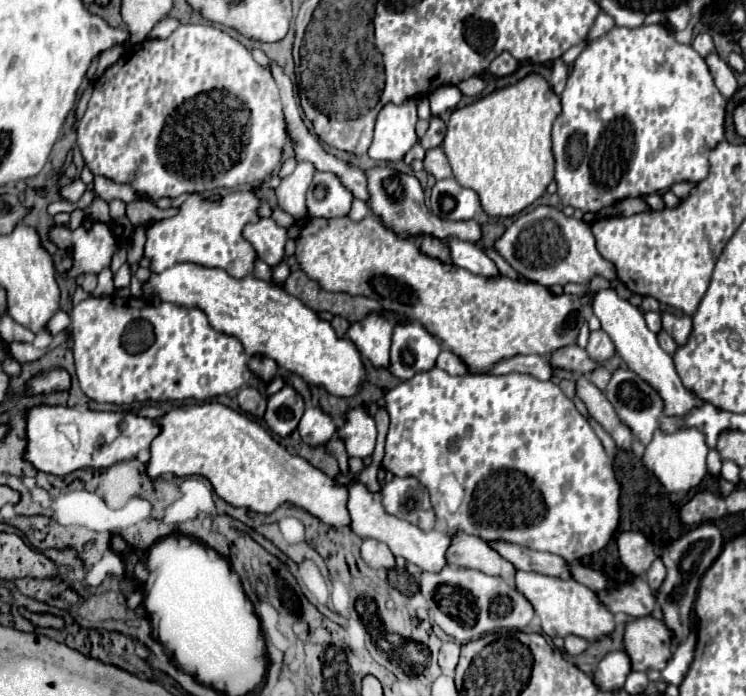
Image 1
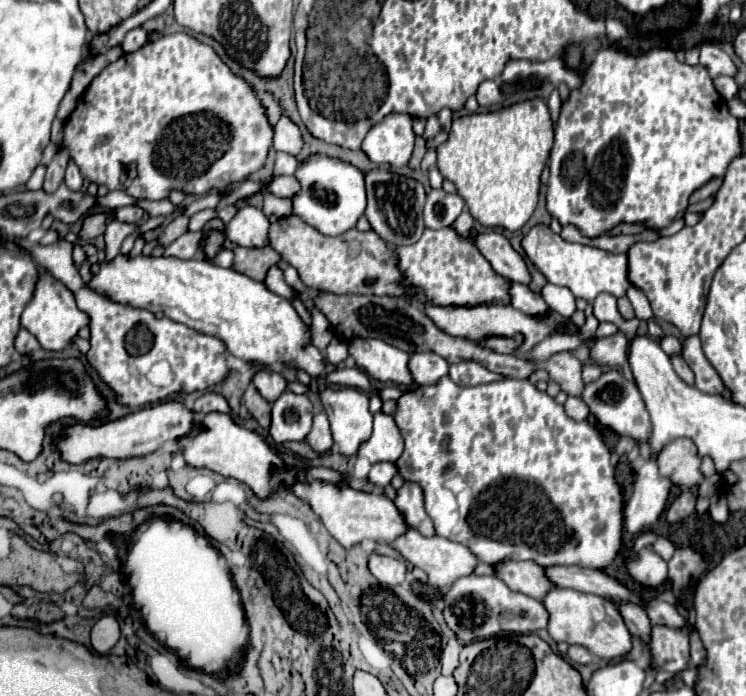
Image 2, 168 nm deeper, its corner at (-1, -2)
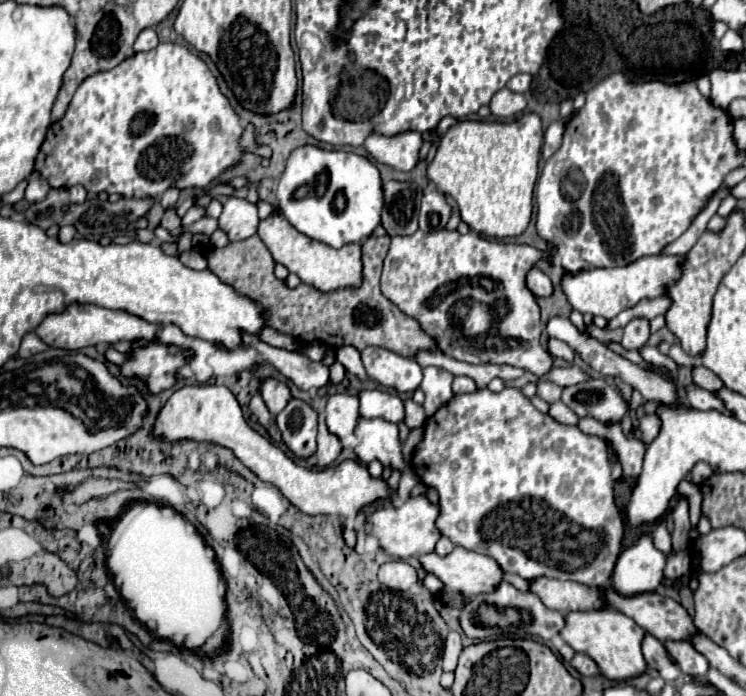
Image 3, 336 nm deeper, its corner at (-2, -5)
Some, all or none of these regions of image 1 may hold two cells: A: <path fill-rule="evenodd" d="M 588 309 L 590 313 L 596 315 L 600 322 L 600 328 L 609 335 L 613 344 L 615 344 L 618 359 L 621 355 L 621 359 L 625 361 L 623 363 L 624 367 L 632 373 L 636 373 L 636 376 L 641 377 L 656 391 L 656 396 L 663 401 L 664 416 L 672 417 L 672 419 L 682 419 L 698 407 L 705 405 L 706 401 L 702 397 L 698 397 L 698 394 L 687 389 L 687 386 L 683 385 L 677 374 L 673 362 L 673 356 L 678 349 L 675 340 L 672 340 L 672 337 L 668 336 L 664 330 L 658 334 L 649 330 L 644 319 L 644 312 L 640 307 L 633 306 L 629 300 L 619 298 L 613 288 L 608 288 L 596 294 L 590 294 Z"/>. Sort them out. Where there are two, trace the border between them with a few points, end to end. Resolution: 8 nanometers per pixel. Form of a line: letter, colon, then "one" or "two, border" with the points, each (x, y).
A: two, border (657, 334), (658, 345), (672, 358)

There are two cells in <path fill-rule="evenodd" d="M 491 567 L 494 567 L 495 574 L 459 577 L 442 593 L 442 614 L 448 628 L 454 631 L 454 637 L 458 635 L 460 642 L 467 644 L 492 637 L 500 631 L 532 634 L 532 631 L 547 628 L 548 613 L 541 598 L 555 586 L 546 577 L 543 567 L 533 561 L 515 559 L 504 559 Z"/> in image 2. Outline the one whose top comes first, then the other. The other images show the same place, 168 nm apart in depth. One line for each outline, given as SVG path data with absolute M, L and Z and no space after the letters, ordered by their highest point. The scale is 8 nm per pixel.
M504 559L491 564L491 567L494 567L496 577L502 579L511 591L524 593L533 599L541 600L555 587L546 577L543 567L533 561Z
M495 574L459 577L441 597L444 602L442 614L448 628L454 631L454 637L458 635L460 642L464 644L492 637L500 631L532 634L532 631L538 632L539 629L547 628L548 613L541 600L511 591Z

